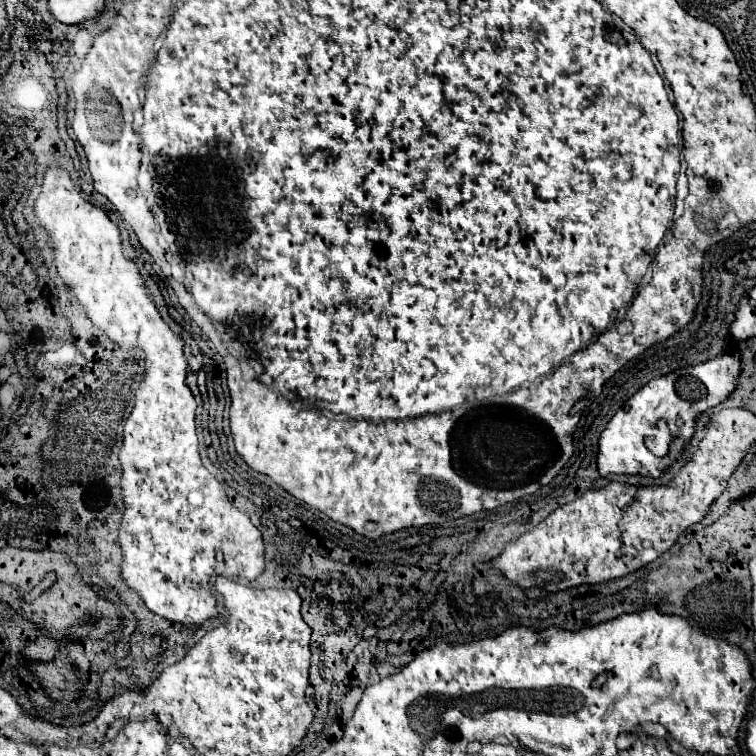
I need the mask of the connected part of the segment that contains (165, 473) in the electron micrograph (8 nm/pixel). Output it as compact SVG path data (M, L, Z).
M52 167L46 171L42 193L34 203L34 213L50 237L58 273L86 309L92 323L98 325L114 343L118 343L122 351L146 359L144 381L136 393L136 405L124 423L124 445L120 451L122 493L126 503L118 535L124 555L120 569L122 577L144 599L152 613L184 625L202 625L204 621L220 615L216 611L216 597L212 593L212 577L222 575L244 577L248 581L256 579L264 571L264 541L260 531L250 523L248 515L232 505L224 493L224 487L208 469L204 469L200 461L194 427L196 401L184 383L188 367L182 351L184 341L162 321L158 309L146 293L148 289L142 285L144 279L134 263L124 257L118 227L100 207L94 207L82 199L64 169Z

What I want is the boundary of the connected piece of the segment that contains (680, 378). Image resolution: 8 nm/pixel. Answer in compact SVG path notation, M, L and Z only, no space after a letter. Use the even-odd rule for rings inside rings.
M698 365L684 367L666 377L652 379L636 395L630 397L628 401L630 409L626 409L626 413L616 413L608 423L608 427L604 429L598 449L598 473L602 477L614 473L614 475L642 475L642 477L660 479L662 473L682 455L684 445L692 439L698 415L726 401L730 393L736 389L736 385L738 381L732 381L732 371L710 371L710 367L698 367ZM658 419L666 419L680 437L678 443L674 445L674 453L662 459L648 453L644 445L646 429Z

